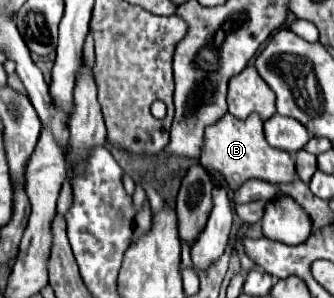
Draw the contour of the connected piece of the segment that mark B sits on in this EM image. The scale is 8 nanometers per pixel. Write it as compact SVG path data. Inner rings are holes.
M224 114L216 124L206 128L206 142L200 154L200 164L206 170L218 172L230 190L238 190L246 180L258 178L270 184L288 184L296 176L294 160L288 152L272 148L262 132L262 120L258 114L250 114L246 120L238 120L232 114Z

